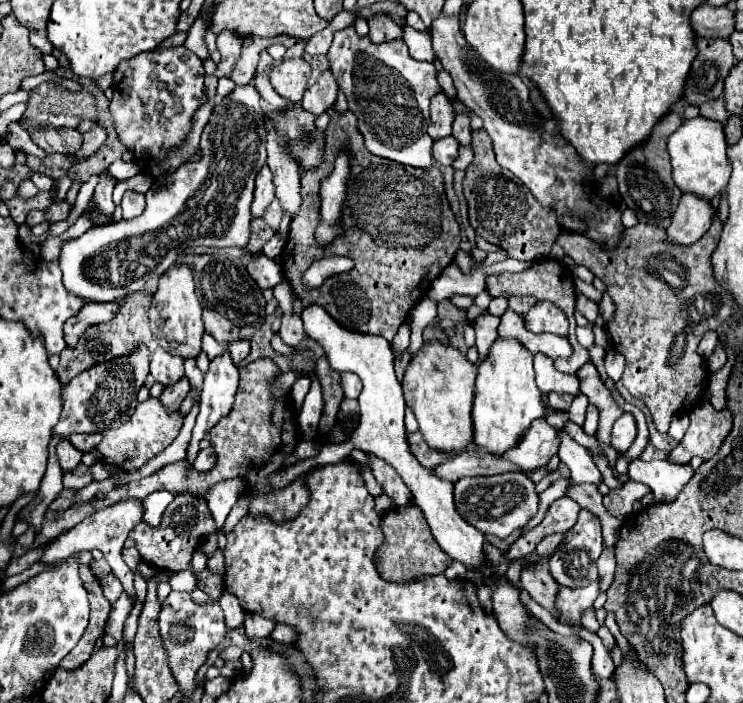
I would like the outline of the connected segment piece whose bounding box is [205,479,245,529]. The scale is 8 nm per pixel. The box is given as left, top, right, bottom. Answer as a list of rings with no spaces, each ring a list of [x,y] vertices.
[[[241,479],[222,481],[209,489],[209,493],[205,495],[205,499],[207,499],[209,511],[213,513],[213,519],[215,519],[217,529],[223,527],[223,523],[225,523],[231,507],[237,503],[237,499],[239,499],[239,495],[243,491],[245,491],[245,487],[243,487]]]

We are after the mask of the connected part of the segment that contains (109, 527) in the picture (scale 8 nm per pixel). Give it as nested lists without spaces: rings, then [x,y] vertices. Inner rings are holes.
[[[133,497],[123,499],[123,501],[115,503],[115,505],[109,505],[109,507],[101,509],[101,511],[89,515],[87,519],[83,519],[79,525],[75,525],[73,529],[69,529],[69,531],[67,531],[65,535],[61,535],[59,539],[51,541],[39,561],[41,561],[41,563],[53,563],[53,561],[59,561],[61,557],[71,557],[71,555],[77,553],[77,551],[93,551],[93,549],[99,549],[99,551],[103,551],[103,557],[105,557],[107,563],[111,565],[115,577],[123,583],[123,589],[127,591],[127,595],[131,597],[131,601],[137,603],[137,593],[135,593],[135,587],[133,587],[133,571],[125,565],[125,561],[123,561],[123,557],[121,557],[121,549],[123,549],[123,543],[125,543],[129,531],[131,531],[135,525],[141,523],[143,513],[145,513],[143,501],[141,501],[141,499],[133,499]]]

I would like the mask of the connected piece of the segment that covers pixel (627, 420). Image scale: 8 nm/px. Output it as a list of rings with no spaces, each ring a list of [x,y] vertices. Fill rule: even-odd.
[[[623,413],[615,425],[613,425],[613,447],[617,451],[627,451],[631,447],[631,443],[635,441],[637,437],[637,423],[635,423],[635,417],[631,413]]]

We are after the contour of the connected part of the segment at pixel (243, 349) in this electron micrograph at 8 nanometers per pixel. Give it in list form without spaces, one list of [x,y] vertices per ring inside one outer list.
[[[235,341],[229,345],[229,351],[231,351],[231,359],[237,361],[237,365],[249,355],[249,341]]]

